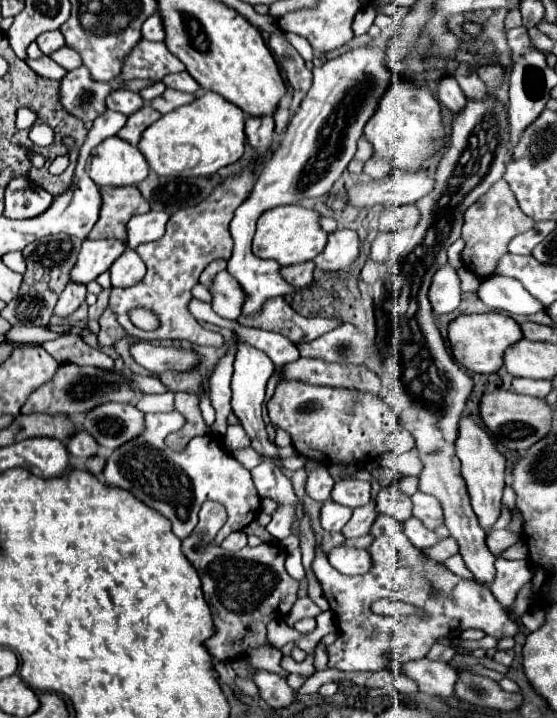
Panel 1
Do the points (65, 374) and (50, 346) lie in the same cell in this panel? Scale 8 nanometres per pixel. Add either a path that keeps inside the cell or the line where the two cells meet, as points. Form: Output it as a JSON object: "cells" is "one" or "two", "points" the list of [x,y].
{"cells":"two","points":[[59,364],[75,363],[76,365],[101,367],[102,369],[115,368]]}

